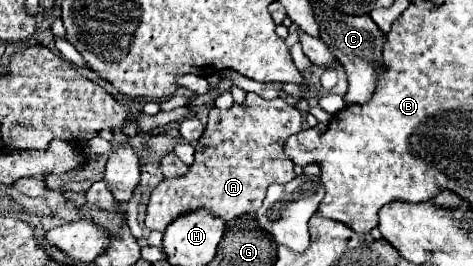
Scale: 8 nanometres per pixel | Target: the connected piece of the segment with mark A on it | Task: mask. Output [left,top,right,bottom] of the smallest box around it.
[145,93,303,231]

